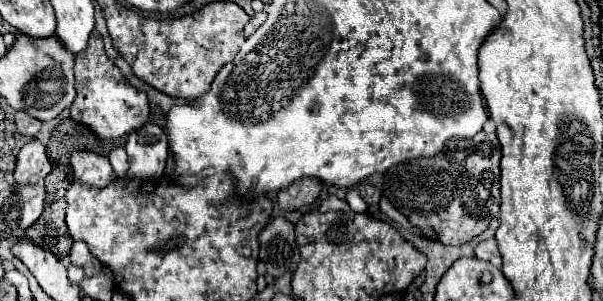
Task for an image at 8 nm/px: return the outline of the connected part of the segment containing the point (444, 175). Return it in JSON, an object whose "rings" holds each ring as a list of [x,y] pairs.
{"rings":[[[477,133],[473,139],[449,139],[445,147],[433,157],[419,157],[403,161],[385,173],[383,195],[403,213],[415,227],[419,227],[425,237],[439,241],[443,245],[463,245],[469,239],[483,233],[499,213],[499,141],[495,133]]]}

